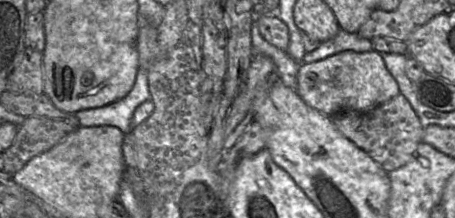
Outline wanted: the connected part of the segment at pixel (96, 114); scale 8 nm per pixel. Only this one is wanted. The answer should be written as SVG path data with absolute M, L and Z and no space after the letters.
M139 66L131 91L122 99L103 107L85 109L75 113L80 127L109 125L119 128L124 134L132 132L131 120L136 108L150 100L147 72Z

